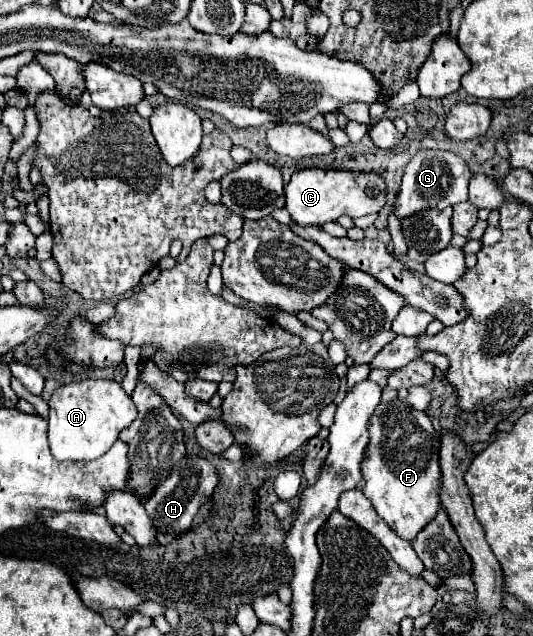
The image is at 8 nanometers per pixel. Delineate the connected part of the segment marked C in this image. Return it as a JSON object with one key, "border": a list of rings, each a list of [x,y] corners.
{"border":[[[300,169],[286,185],[286,209],[300,227],[324,225],[340,215],[352,219],[378,213],[386,203],[386,185],[376,173],[352,173],[332,169]]]}

